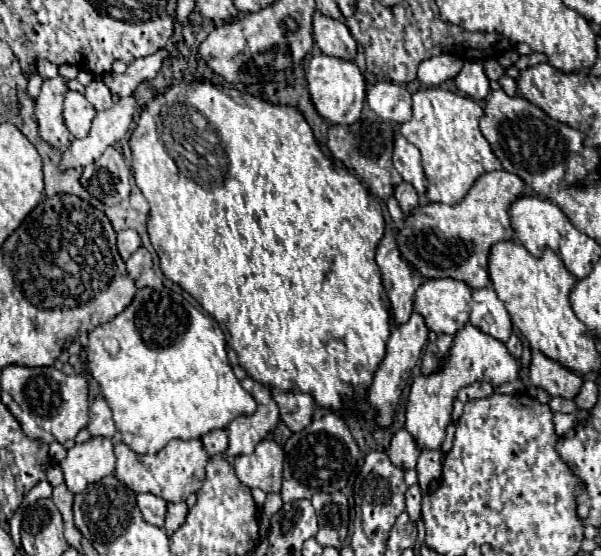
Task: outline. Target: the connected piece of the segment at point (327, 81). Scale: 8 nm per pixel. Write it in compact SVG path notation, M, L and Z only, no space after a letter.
M318 54L308 64L306 80L312 102L324 120L328 120L330 124L354 124L360 118L366 100L366 82L354 62Z

